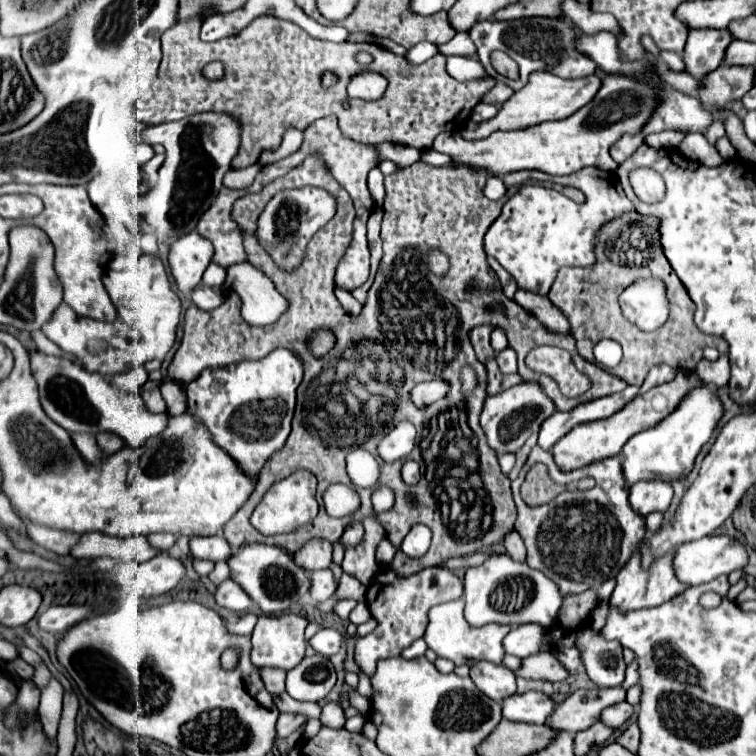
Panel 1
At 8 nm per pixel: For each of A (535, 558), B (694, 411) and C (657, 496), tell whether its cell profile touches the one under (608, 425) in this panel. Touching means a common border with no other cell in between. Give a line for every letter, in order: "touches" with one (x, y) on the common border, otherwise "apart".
A: touches (599, 459)
B: touches (661, 419)
C: apart

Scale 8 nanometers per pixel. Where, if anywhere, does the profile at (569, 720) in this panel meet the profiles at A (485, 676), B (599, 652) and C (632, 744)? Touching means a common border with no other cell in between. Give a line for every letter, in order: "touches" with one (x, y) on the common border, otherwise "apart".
A: apart
B: touches (607, 687)
C: apart

